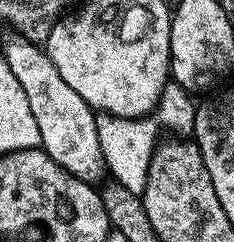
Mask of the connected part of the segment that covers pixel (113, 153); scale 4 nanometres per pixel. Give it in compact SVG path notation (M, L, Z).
M171 82L163 89L158 109L149 116L130 120L120 116L100 115L97 119L97 138L101 144L103 163L110 179L133 194L142 197L149 162L155 153L156 144L160 143L161 137L164 135L164 133L162 134L163 128L168 128L171 131L168 133L174 134L176 137L190 137L195 130L196 107L196 101L185 89L179 84Z

